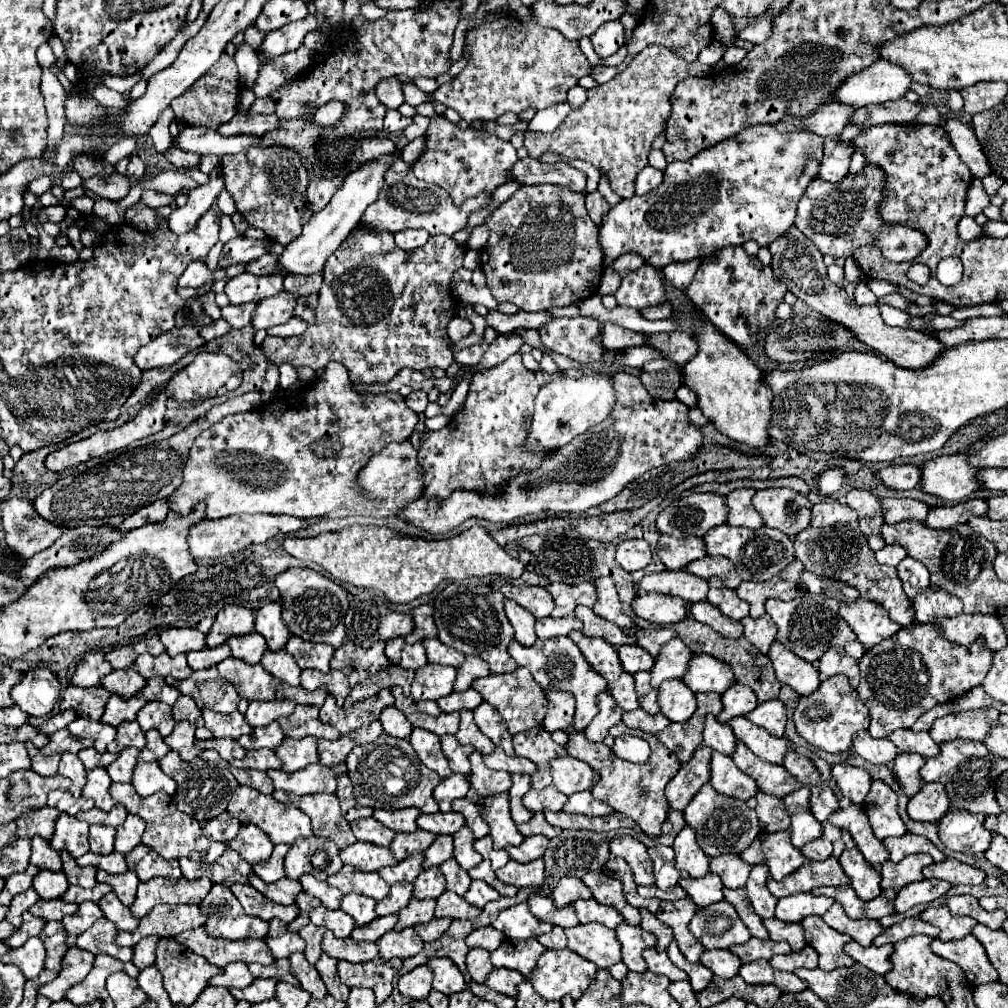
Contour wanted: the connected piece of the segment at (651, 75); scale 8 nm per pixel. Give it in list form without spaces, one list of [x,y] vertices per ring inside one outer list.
[[[649,45],[609,83],[587,89],[587,101],[579,109],[573,109],[555,133],[541,135],[529,131],[525,135],[529,157],[539,157],[541,153],[551,151],[567,159],[589,161],[609,175],[611,189],[619,197],[631,199],[635,177],[647,165],[651,143],[665,131],[669,121],[669,99],[675,85],[687,77],[707,77],[709,71],[711,67],[701,61],[689,63],[663,45]]]

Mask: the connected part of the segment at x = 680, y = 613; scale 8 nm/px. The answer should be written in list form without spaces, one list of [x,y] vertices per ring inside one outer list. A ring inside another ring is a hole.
[[[639,593],[633,601],[633,611],[637,617],[649,623],[665,625],[677,623],[687,615],[687,603],[679,597],[659,595],[659,593]]]

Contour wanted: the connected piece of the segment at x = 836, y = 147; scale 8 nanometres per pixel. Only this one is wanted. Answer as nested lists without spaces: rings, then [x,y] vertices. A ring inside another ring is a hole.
[[[825,137],[825,151],[817,177],[827,183],[843,181],[843,177],[847,177],[851,155],[853,155],[853,147],[849,145],[849,141],[843,143],[837,137]]]

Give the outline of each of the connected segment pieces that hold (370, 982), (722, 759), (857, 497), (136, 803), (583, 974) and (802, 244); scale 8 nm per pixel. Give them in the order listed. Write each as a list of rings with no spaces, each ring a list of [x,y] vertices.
[[[381,957],[367,963],[349,963],[339,961],[339,977],[349,987],[369,987],[373,989],[377,1003],[383,1003],[393,991],[393,979],[403,967],[401,959],[385,961]]]
[[[713,753],[709,783],[713,785],[717,793],[737,797],[743,801],[747,801],[749,797],[757,793],[757,783],[749,775],[741,773],[731,757],[721,755],[721,753]]]
[[[851,489],[847,495],[847,505],[859,513],[859,529],[863,531],[869,547],[873,551],[885,547],[885,541],[879,537],[879,529],[883,525],[883,511],[879,505],[879,497],[863,489]]]
[[[113,783],[109,793],[119,805],[123,805],[127,809],[127,813],[139,815],[147,823],[145,833],[143,833],[143,843],[149,845],[153,851],[157,851],[163,859],[187,857],[187,859],[193,859],[193,861],[213,863],[225,851],[225,843],[215,843],[215,841],[209,841],[207,837],[203,837],[203,833],[201,833],[203,823],[199,823],[197,819],[177,811],[173,797],[169,797],[165,793],[155,793],[151,797],[141,797],[133,789],[133,785],[129,785],[129,783],[127,785],[125,783]]]
[[[547,949],[529,981],[545,999],[561,999],[565,995],[579,999],[593,981],[595,971],[597,967],[591,961],[577,957],[571,949]]]
[[[795,225],[787,233],[783,233],[783,237],[775,239],[769,245],[769,251],[773,255],[773,265],[771,267],[773,267],[775,277],[779,281],[783,281],[793,295],[803,299],[811,309],[815,309],[823,317],[843,325],[847,331],[853,333],[853,337],[863,341],[869,349],[875,349],[877,353],[885,355],[895,365],[907,367],[907,369],[923,369],[935,357],[939,357],[939,353],[943,351],[943,345],[937,339],[933,339],[933,337],[929,337],[929,335],[925,335],[921,331],[885,325],[877,305],[857,305],[853,299],[849,299],[845,289],[837,287],[835,283],[831,283],[827,279],[827,267],[823,263],[821,251]]]

